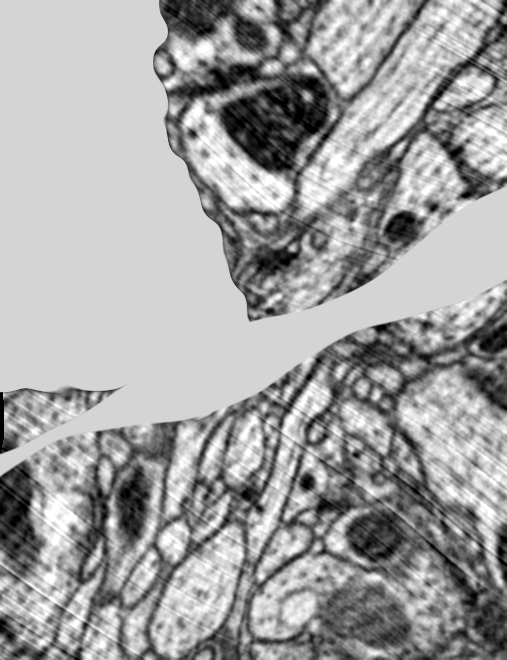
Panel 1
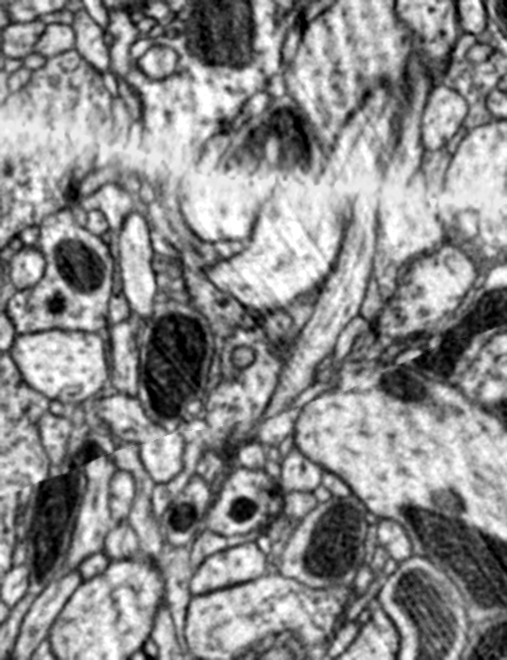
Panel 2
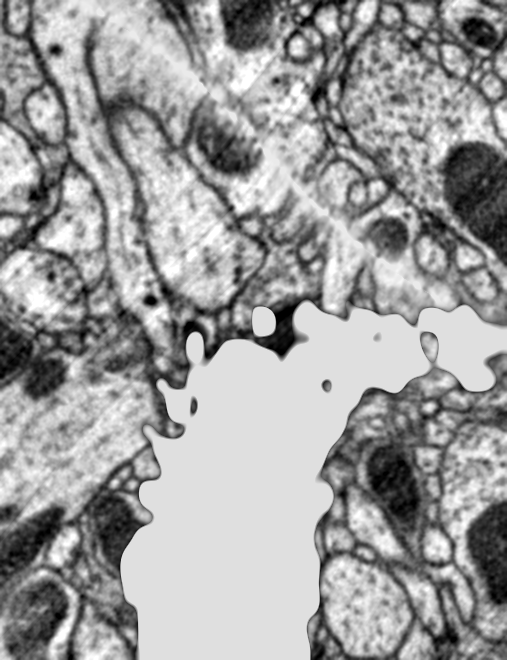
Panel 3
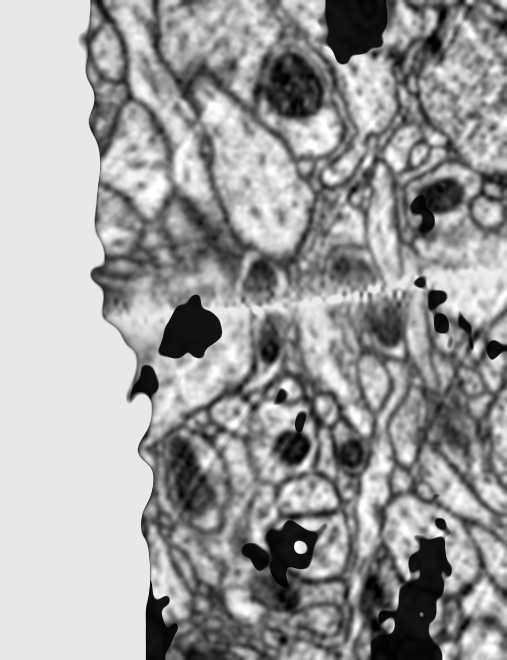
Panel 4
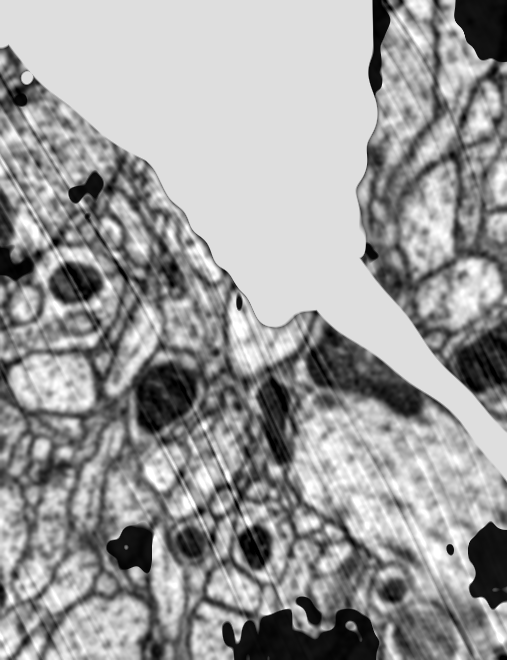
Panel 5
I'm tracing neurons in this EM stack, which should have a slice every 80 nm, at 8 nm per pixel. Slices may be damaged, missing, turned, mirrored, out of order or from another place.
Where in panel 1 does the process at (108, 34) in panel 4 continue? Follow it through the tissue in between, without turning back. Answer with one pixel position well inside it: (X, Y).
(471, 86)

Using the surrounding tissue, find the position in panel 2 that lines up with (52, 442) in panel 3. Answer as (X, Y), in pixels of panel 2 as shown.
(395, 437)

